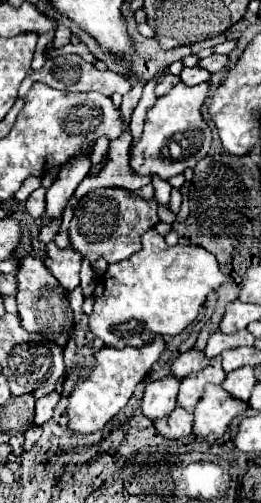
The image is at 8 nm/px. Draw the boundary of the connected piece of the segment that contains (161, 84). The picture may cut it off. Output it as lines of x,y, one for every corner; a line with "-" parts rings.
164,75
164,77
160,77
158,81
156,81
156,89
154,89
154,93
156,93
156,97
162,97
162,95
166,95
176,83
178,83
180,79
176,77
176,75

